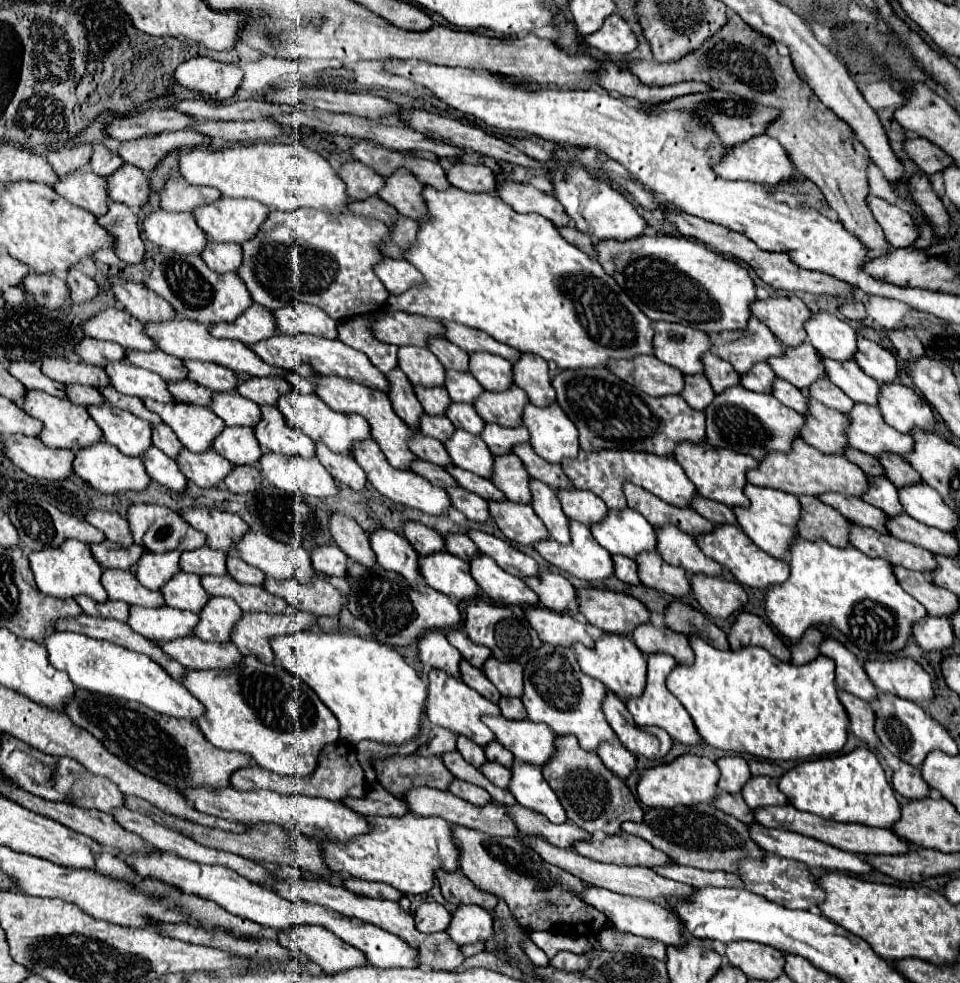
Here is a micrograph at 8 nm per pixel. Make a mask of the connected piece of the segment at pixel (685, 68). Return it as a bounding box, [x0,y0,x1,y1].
[627,13,887,251]

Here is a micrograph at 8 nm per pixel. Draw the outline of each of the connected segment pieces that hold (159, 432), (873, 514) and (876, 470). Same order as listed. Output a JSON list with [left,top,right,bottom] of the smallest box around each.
[[151,423,181,459],[819,493,885,531],[843,447,883,475]]

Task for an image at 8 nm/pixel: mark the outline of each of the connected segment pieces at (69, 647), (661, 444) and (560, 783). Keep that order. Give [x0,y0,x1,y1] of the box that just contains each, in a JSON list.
[[45,631,205,721],[553,367,705,455],[543,735,643,835]]

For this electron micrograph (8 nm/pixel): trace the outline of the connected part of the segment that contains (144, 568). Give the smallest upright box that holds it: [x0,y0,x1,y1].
[135,551,179,591]

